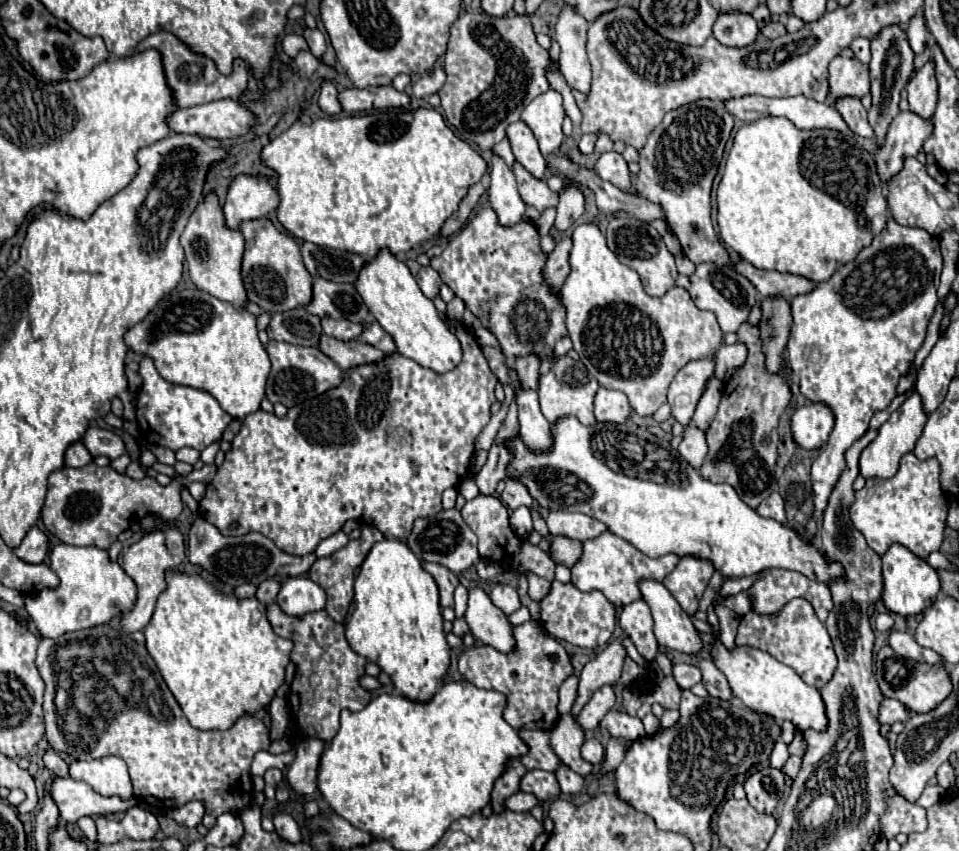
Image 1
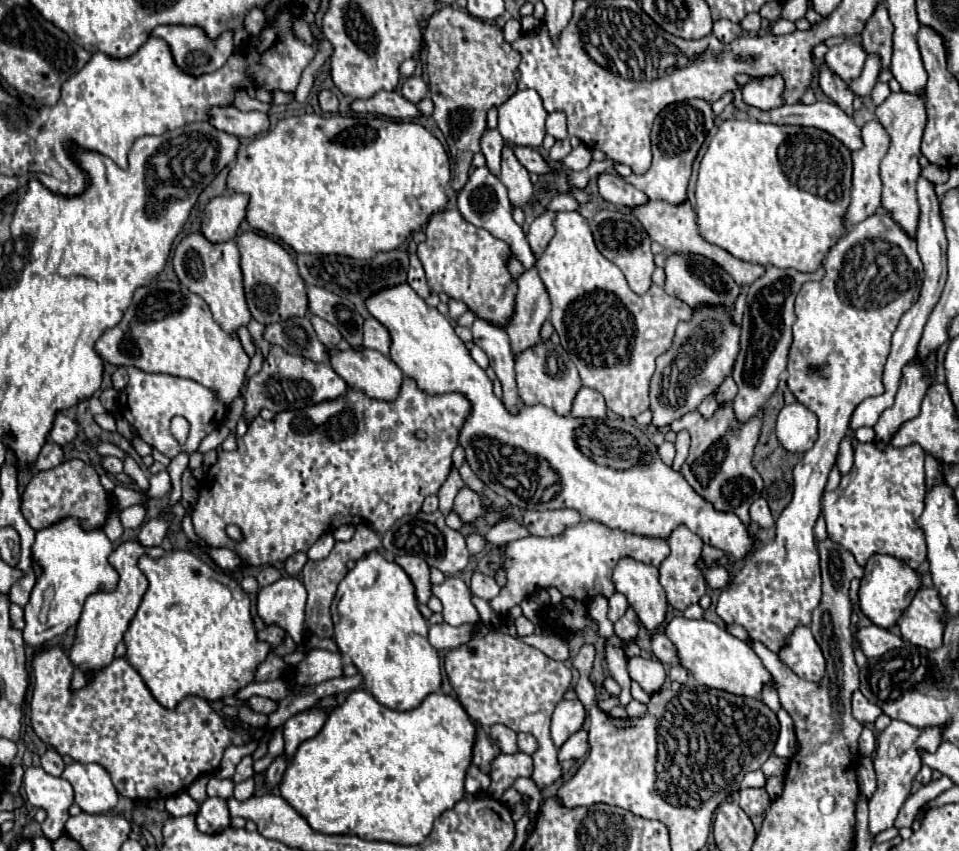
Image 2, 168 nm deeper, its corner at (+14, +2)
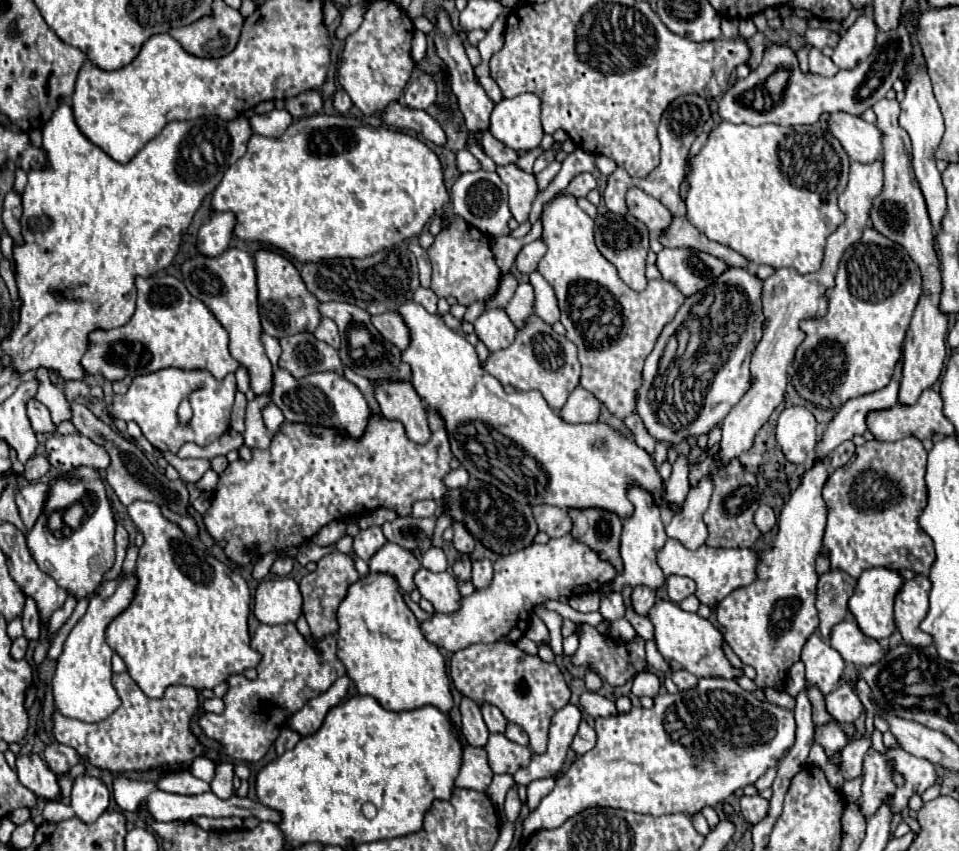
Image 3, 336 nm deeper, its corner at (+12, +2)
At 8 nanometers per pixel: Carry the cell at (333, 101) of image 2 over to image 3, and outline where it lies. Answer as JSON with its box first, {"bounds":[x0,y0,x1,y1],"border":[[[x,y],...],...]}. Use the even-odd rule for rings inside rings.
{"bounds":[333,89,353,113],"border":[[[339,89],[339,91],[335,93],[335,97],[333,97],[333,107],[335,107],[335,111],[347,113],[351,105],[353,105],[353,103],[351,103],[351,97],[349,97],[343,89]]]}

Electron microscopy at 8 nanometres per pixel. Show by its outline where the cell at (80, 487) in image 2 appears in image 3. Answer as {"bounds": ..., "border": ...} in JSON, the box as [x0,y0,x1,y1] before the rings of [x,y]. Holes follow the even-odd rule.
{"bounds":[17,481,51,529],"border":[[[41,481],[39,483],[29,483],[29,485],[19,489],[17,507],[19,507],[21,519],[23,519],[27,529],[31,529],[35,525],[35,521],[39,519],[39,515],[43,513],[49,491],[51,491],[51,487],[47,483],[41,483]]]}

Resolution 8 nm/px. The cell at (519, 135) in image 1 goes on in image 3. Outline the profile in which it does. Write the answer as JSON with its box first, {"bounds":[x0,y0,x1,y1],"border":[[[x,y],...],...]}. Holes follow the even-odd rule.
{"bounds":[497,163,537,223],"border":[[[515,163],[497,167],[497,173],[503,179],[503,183],[507,183],[507,187],[509,187],[509,209],[511,209],[515,221],[517,223],[527,221],[527,217],[531,213],[531,205],[537,197],[535,177],[525,173],[523,169],[519,169]]]}

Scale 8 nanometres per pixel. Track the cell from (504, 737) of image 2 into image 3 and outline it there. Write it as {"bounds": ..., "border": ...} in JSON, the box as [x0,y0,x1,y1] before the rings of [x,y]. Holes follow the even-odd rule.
{"bounds":[481,705,507,733],"border":[[[483,705],[481,711],[483,711],[483,719],[485,719],[485,723],[487,723],[487,727],[489,727],[491,733],[505,733],[507,719],[503,717],[503,713],[497,707]]]}

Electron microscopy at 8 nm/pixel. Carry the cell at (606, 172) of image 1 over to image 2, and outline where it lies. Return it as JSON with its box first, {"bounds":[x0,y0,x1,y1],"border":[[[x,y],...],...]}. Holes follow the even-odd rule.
{"bounds":[597,175,649,209],"border":[[[601,175],[597,185],[599,185],[601,197],[605,201],[613,203],[615,207],[637,209],[637,207],[641,207],[649,201],[649,197],[643,191],[639,191],[633,185],[625,183],[625,179],[619,177],[619,175]]]}

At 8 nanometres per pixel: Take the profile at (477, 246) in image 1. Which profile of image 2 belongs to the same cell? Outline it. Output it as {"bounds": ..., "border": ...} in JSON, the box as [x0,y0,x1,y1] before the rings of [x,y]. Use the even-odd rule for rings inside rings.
{"bounds":[417,209,517,327],"border":[[[445,209],[435,213],[425,229],[427,239],[419,243],[417,255],[425,267],[427,283],[433,293],[447,293],[469,305],[469,309],[495,325],[505,327],[513,315],[517,283],[507,271],[507,259],[511,249],[505,241],[499,241],[489,231],[467,223],[457,209]]]}

